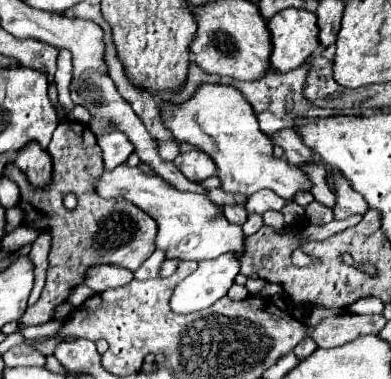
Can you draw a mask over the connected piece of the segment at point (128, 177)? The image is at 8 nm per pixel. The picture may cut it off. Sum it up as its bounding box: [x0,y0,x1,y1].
[94,163,244,259]

